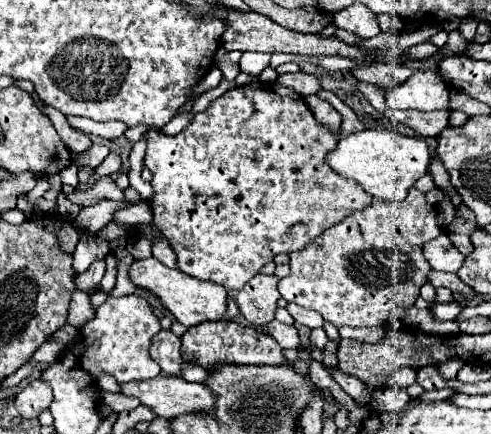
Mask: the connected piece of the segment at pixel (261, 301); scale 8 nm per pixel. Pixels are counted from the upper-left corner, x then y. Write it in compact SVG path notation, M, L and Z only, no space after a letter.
M258 273L240 291L230 293L230 297L238 303L238 309L248 323L262 327L264 323L270 323L274 319L276 301L280 299L276 285L276 275Z

